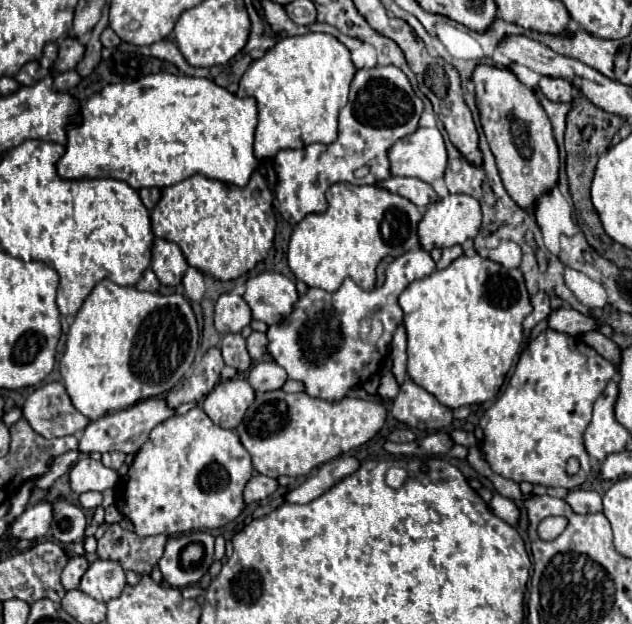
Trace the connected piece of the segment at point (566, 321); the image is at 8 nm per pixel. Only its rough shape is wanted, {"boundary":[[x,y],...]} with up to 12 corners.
{"boundary":[[569,307],[549,315],[549,327],[583,335],[599,325],[593,317]]}

